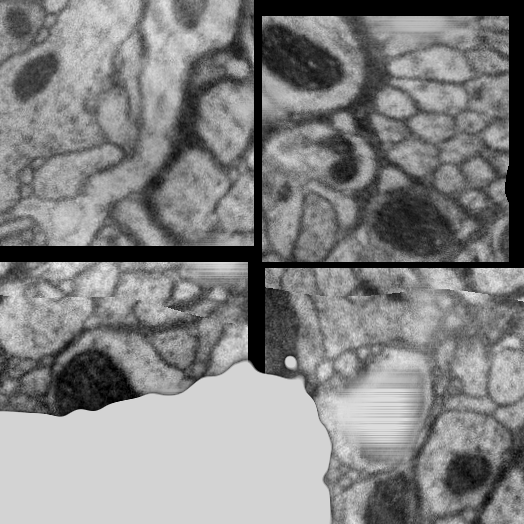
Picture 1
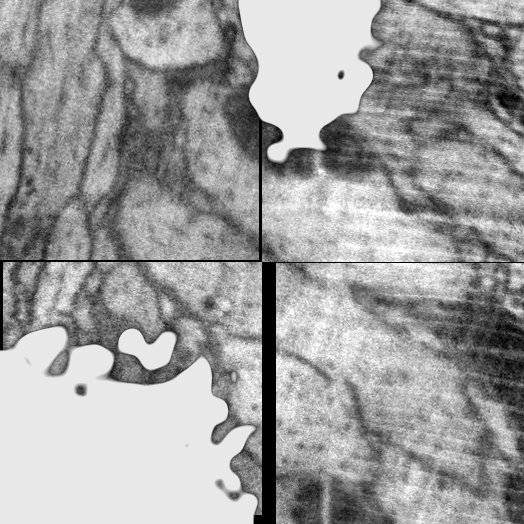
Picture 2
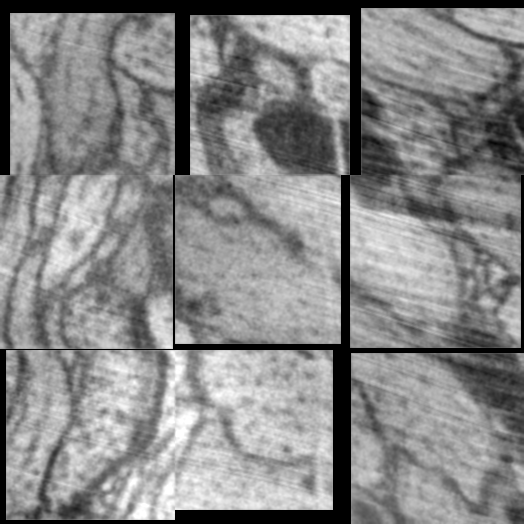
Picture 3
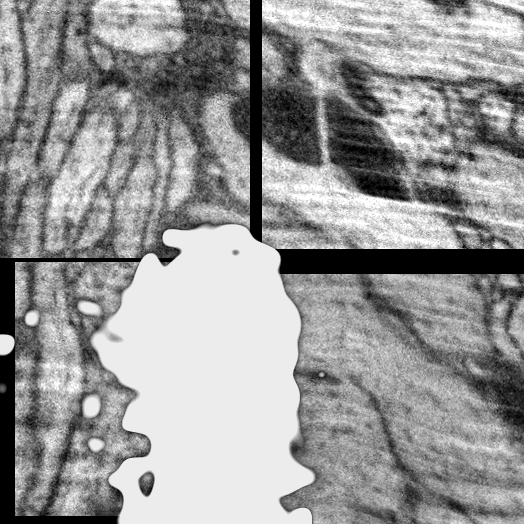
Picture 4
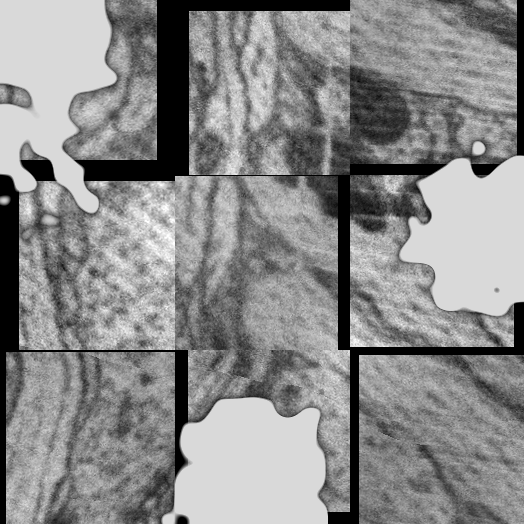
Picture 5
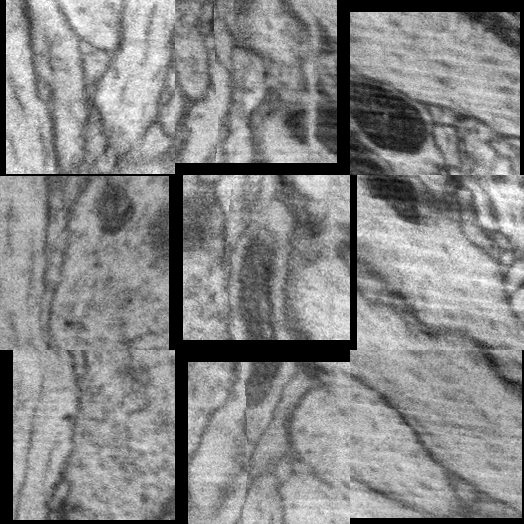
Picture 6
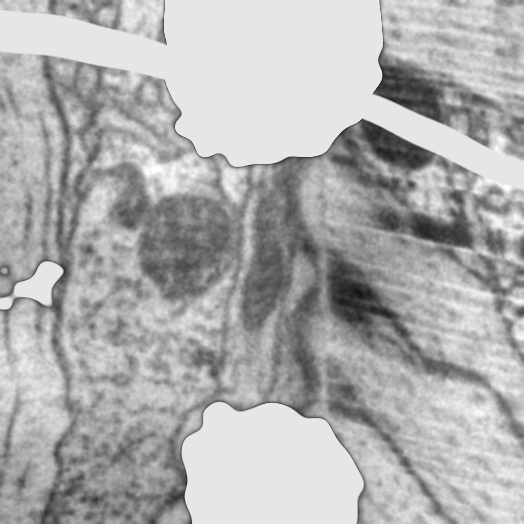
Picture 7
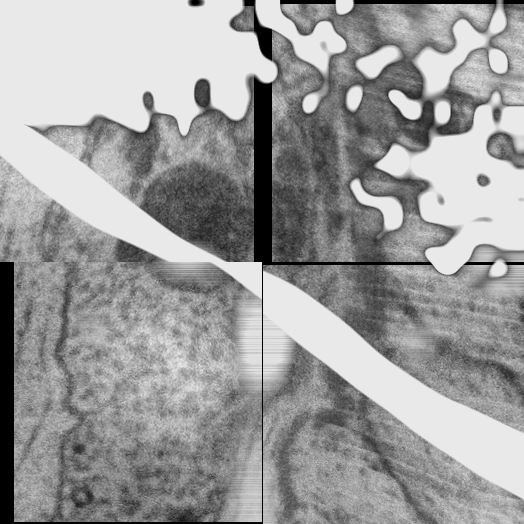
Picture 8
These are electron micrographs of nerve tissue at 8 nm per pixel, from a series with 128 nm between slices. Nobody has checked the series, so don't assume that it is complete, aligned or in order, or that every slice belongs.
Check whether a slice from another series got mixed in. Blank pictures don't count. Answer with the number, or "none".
1

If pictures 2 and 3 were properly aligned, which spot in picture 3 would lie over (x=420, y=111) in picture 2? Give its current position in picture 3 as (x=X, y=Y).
(x=428, y=120)

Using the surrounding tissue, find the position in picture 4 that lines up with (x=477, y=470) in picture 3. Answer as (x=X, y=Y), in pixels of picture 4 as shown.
(x=490, y=494)

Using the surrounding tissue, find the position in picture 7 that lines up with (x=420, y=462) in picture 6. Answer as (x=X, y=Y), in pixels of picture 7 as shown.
(x=415, y=513)

